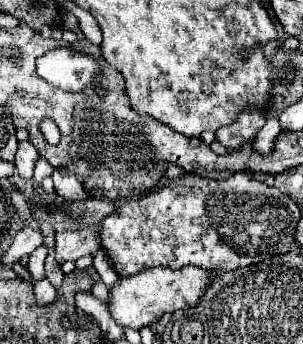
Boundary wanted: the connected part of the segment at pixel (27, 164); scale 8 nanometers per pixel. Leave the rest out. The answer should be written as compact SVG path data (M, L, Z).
M28 140L20 142L18 152L16 152L16 170L22 180L32 178L32 170L34 170L36 160L38 160L38 150Z

